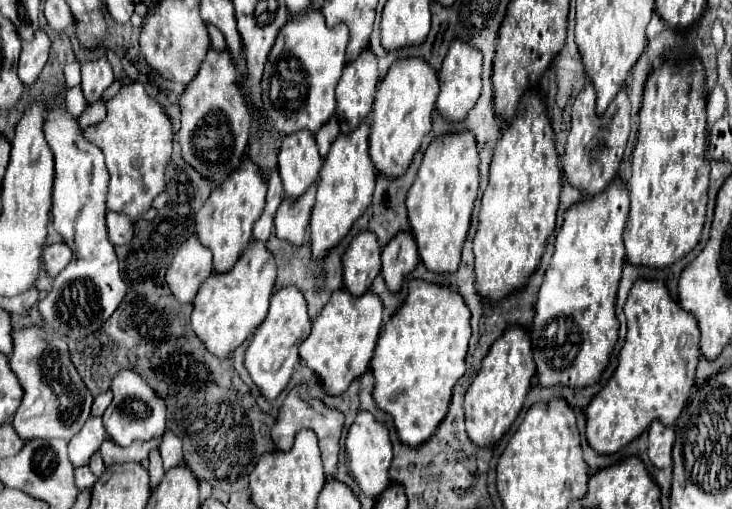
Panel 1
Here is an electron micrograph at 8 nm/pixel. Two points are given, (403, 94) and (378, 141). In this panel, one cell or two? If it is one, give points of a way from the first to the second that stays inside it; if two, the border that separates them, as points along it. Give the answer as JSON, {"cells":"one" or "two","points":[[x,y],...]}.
{"cells":"one","points":[[387,129]]}

